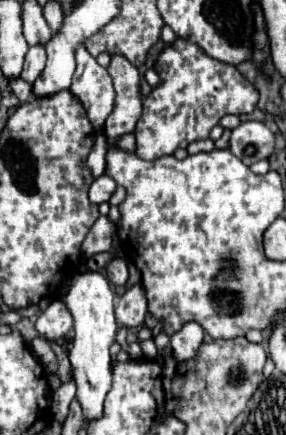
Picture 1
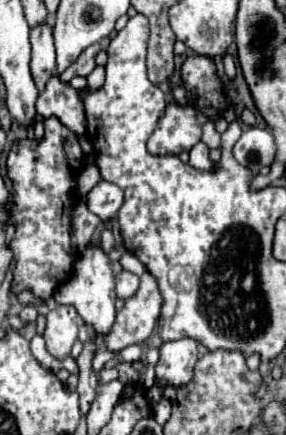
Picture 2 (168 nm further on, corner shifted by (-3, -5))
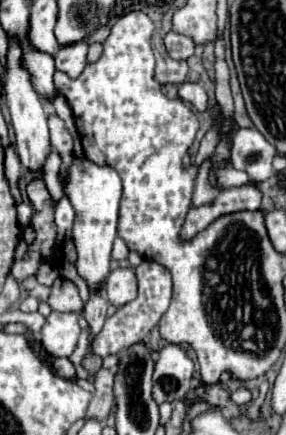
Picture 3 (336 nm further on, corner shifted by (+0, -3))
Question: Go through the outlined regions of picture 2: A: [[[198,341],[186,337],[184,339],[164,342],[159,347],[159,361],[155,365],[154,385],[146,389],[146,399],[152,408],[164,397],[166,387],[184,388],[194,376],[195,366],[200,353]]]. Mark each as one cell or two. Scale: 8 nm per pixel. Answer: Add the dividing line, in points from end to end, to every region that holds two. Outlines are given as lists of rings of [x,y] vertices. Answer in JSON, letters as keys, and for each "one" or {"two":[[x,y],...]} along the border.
{"A":"one"}

